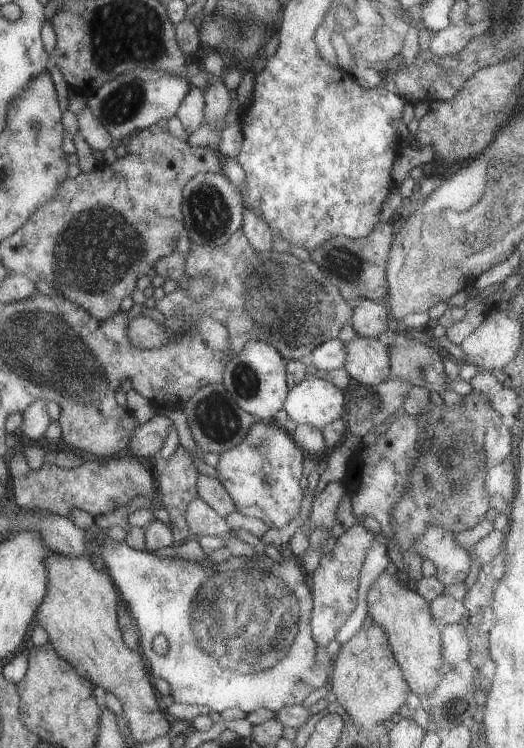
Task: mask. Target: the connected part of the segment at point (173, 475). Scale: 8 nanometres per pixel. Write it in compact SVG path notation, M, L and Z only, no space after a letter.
M179 448L163 466L157 466L155 474L159 480L157 496L161 498L163 508L169 512L175 544L183 544L191 540L191 532L185 522L185 510L187 504L197 498L195 482L199 472L191 464L187 450Z

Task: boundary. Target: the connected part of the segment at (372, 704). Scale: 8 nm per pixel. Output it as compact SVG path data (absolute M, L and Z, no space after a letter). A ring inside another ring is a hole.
M375 624L361 626L331 658L327 672L327 690L333 694L333 702L343 706L351 722L361 726L365 732L389 720L411 696L411 690L403 680L403 672L389 648L389 638L385 636L385 630Z

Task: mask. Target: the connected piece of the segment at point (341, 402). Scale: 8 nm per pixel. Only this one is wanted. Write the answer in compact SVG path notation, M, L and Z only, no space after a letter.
M307 376L287 392L281 410L297 426L307 424L323 430L327 424L345 418L345 392L327 380Z

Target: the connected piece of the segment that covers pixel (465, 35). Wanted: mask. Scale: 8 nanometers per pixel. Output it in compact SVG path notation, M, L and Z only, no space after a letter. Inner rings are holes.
M457 22L457 24L451 24L445 26L443 30L439 30L437 34L431 36L429 40L429 52L435 54L435 56L455 56L459 54L467 42L473 38L473 32L471 32L471 24L467 22Z

